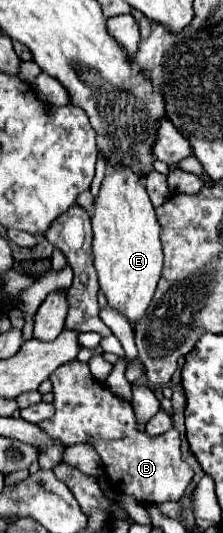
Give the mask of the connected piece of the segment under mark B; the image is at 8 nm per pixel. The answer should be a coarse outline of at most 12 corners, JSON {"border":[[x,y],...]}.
{"border":[[69,361],[49,377],[65,447],[91,443],[113,487],[143,505],[193,479],[177,431],[151,437],[133,407]]}

